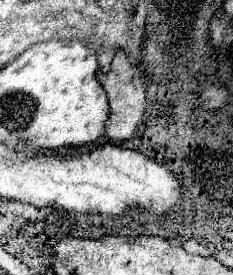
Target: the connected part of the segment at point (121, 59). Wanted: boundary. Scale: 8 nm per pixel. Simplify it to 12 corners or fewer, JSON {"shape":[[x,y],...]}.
{"shape":[[117,49],[97,75],[109,95],[105,137],[121,145],[141,127],[145,77]]}

